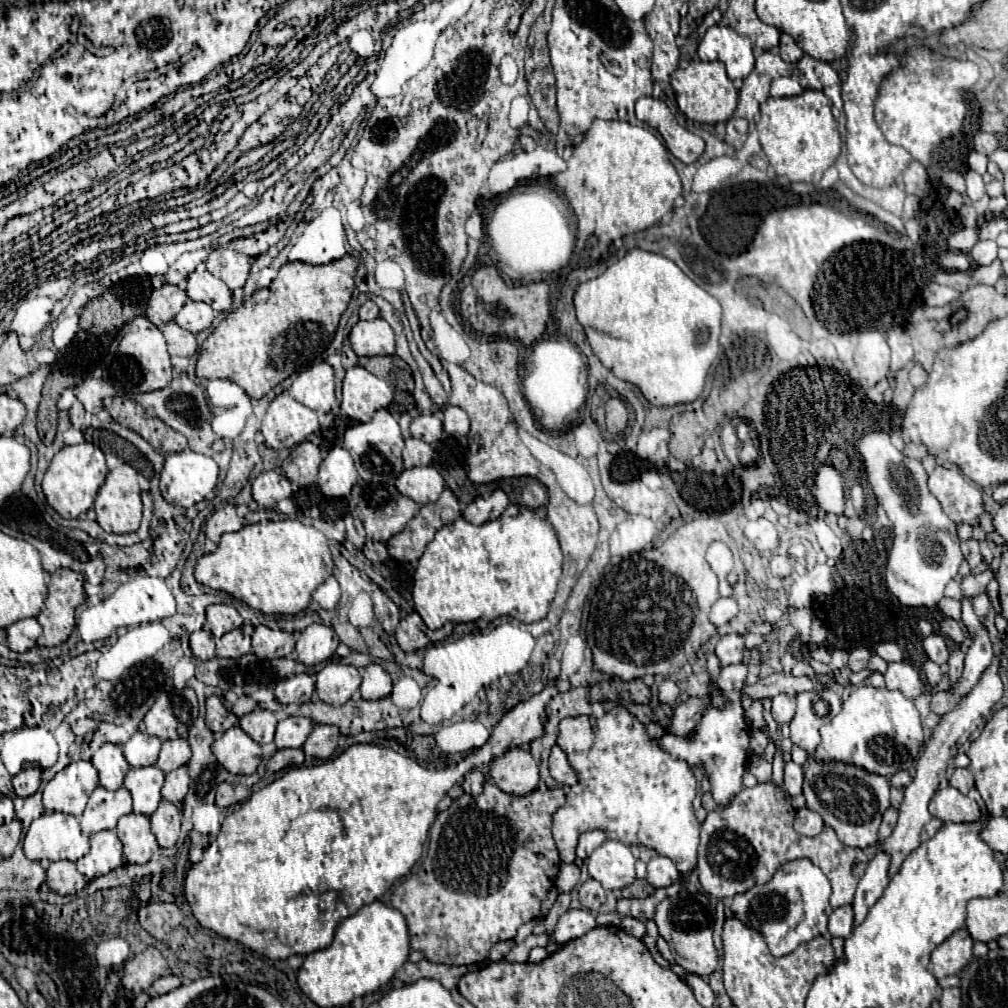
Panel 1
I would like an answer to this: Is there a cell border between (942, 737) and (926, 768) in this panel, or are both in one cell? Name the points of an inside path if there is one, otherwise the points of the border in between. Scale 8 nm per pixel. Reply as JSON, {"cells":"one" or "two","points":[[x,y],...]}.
{"cells":"one","points":[[934,752]]}

